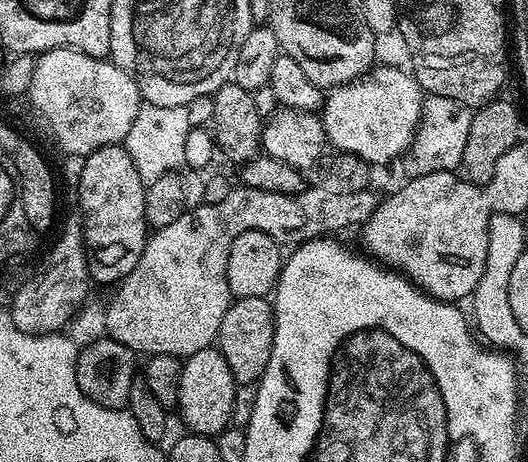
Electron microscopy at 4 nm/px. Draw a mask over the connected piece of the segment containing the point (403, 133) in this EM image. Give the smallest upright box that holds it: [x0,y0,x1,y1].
[321,65,423,165]

